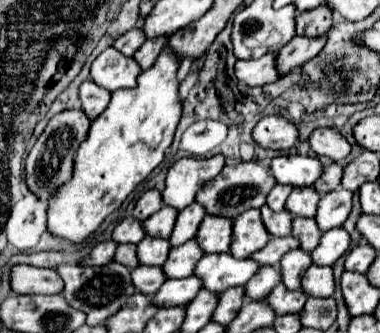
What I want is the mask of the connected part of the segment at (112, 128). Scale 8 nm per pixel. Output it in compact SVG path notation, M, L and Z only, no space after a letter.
M166 45L156 59L152 69L146 69L138 75L138 87L136 89L118 89L112 93L112 101L108 109L92 121L88 139L80 145L76 159L74 159L74 175L68 183L58 187L56 195L50 199L48 205L48 231L66 237L72 243L78 243L92 235L98 225L114 211L118 209L126 197L134 191L134 187L146 179L162 161L166 155L166 149L172 145L176 125L182 117L182 99L178 95L180 81L176 77L180 67L178 55Z

